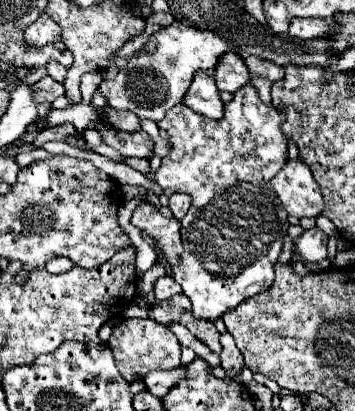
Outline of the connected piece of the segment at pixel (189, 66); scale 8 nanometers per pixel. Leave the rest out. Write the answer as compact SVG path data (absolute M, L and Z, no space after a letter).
M178 20L168 28L158 30L154 36L158 40L154 54L140 54L132 58L124 70L120 70L112 80L104 80L98 90L108 98L106 106L114 110L130 110L138 118L152 118L154 122L160 122L172 106L182 102L194 72L202 70L202 66L206 66L206 72L212 72L220 56L234 48L216 32L184 26Z

